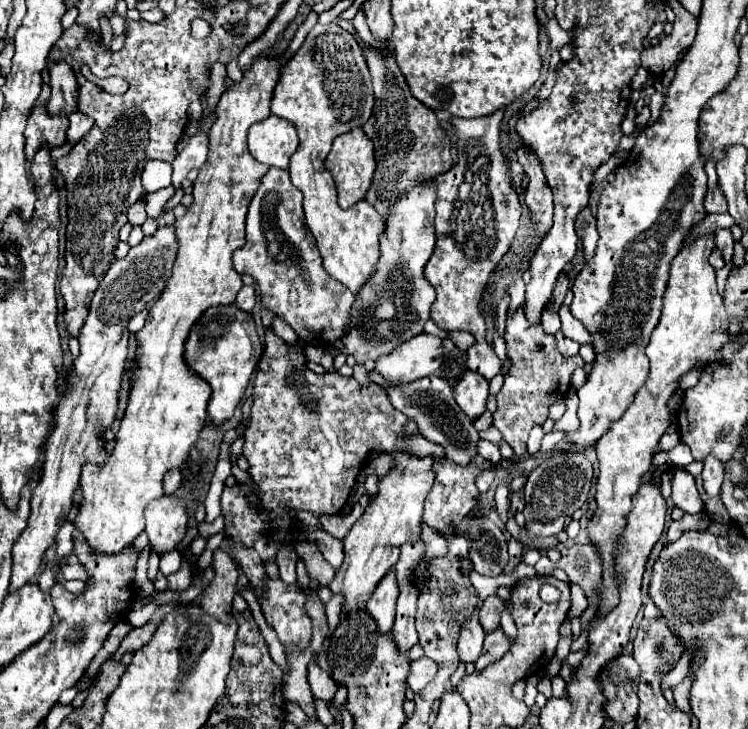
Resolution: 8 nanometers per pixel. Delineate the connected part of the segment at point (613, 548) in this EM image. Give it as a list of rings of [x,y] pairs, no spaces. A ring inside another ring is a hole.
[[[704,235],[704,237],[698,237],[690,247],[682,247],[680,253],[674,257],[674,263],[670,267],[670,283],[668,283],[668,289],[666,289],[666,295],[664,295],[662,317],[660,317],[660,321],[658,321],[658,325],[656,325],[656,329],[650,337],[650,343],[646,345],[646,357],[650,359],[648,379],[636,391],[634,401],[622,413],[622,417],[618,421],[614,421],[610,431],[606,435],[602,435],[602,439],[598,439],[598,443],[596,443],[596,453],[598,453],[598,461],[600,461],[600,475],[596,479],[596,503],[598,503],[598,507],[592,515],[592,519],[588,521],[588,539],[596,547],[596,553],[602,561],[602,583],[596,589],[596,597],[598,597],[596,619],[606,617],[618,605],[620,577],[616,573],[616,551],[618,551],[618,543],[622,539],[622,531],[626,529],[628,513],[632,511],[632,495],[638,493],[644,473],[648,473],[652,469],[652,457],[658,449],[658,443],[660,443],[662,435],[674,423],[674,411],[668,407],[668,401],[674,397],[680,377],[684,373],[692,371],[698,361],[714,363],[716,361],[716,351],[730,337],[728,335],[726,307],[724,307],[724,301],[722,301],[722,297],[718,295],[718,289],[716,289],[714,269],[708,263],[708,255],[710,255],[712,247],[714,247],[712,235]]]

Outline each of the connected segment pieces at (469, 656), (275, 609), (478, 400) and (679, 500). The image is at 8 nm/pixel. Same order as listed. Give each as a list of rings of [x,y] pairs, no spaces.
[[[478,609],[472,611],[470,619],[466,619],[462,623],[462,629],[460,629],[460,641],[458,641],[458,653],[460,653],[460,659],[464,663],[470,663],[470,661],[476,661],[478,655],[482,653],[482,643],[484,643],[484,629],[478,621]]]
[[[268,581],[268,593],[262,599],[258,595],[258,601],[262,605],[262,613],[278,633],[278,639],[284,647],[298,645],[306,649],[310,645],[312,635],[312,623],[308,615],[304,613],[304,593],[300,587],[284,585],[282,581]]]
[[[470,371],[470,375],[464,375],[458,381],[458,387],[454,387],[454,397],[460,409],[468,415],[468,419],[474,421],[486,411],[488,381],[482,379],[482,375]]]
[[[674,469],[674,481],[672,481],[672,501],[676,507],[680,507],[688,515],[700,515],[704,513],[704,501],[696,489],[694,477],[682,469]]]

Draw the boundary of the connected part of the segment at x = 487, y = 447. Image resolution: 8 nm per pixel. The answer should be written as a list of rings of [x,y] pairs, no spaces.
[[[480,441],[478,443],[478,453],[484,457],[484,459],[488,459],[488,461],[500,461],[500,451],[498,451],[498,447],[496,445],[492,445],[492,443],[488,443],[488,441]]]

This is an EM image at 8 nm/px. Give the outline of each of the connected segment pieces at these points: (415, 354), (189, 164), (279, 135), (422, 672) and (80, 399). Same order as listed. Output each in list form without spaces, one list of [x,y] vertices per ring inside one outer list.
[[[420,333],[398,345],[392,353],[382,355],[374,371],[380,373],[390,387],[398,387],[436,373],[442,361],[444,351],[440,337]]]
[[[198,133],[188,141],[188,145],[172,161],[172,167],[174,167],[172,185],[180,189],[180,183],[186,179],[188,171],[200,169],[202,163],[206,163],[206,155],[208,155],[208,137],[204,133]]]
[[[270,115],[268,119],[250,127],[248,149],[260,163],[268,167],[288,169],[288,161],[298,149],[296,127],[286,119]]]
[[[422,657],[418,661],[412,661],[410,663],[410,675],[408,675],[408,685],[414,689],[414,691],[420,691],[422,687],[426,687],[434,675],[438,671],[438,665],[428,659],[428,657]]]
[[[164,225],[158,227],[154,235],[148,235],[142,239],[140,245],[130,247],[128,255],[124,259],[118,259],[110,265],[110,269],[106,271],[104,279],[98,285],[98,291],[94,293],[94,299],[90,303],[90,313],[86,317],[86,323],[78,335],[80,341],[80,355],[74,359],[74,371],[72,371],[72,387],[70,393],[64,395],[54,411],[56,415],[56,423],[46,439],[44,445],[44,463],[42,463],[42,475],[38,485],[32,491],[32,499],[30,499],[30,517],[28,517],[28,525],[26,529],[20,533],[20,537],[16,539],[14,547],[12,547],[12,577],[10,577],[10,587],[8,591],[14,593],[18,591],[22,585],[30,583],[36,575],[38,569],[46,557],[48,547],[54,545],[56,541],[56,533],[60,529],[60,525],[68,519],[72,507],[74,507],[74,491],[78,489],[78,479],[80,479],[80,469],[84,463],[104,463],[108,459],[108,451],[106,451],[106,439],[102,437],[106,429],[110,429],[110,425],[114,423],[114,415],[118,409],[118,391],[120,391],[120,381],[122,381],[122,373],[126,369],[126,351],[128,351],[128,337],[130,331],[126,329],[128,321],[132,315],[136,315],[140,309],[150,307],[152,303],[156,303],[172,275],[172,265],[176,261],[176,251],[178,251],[178,239],[176,239],[176,229],[174,225]]]

